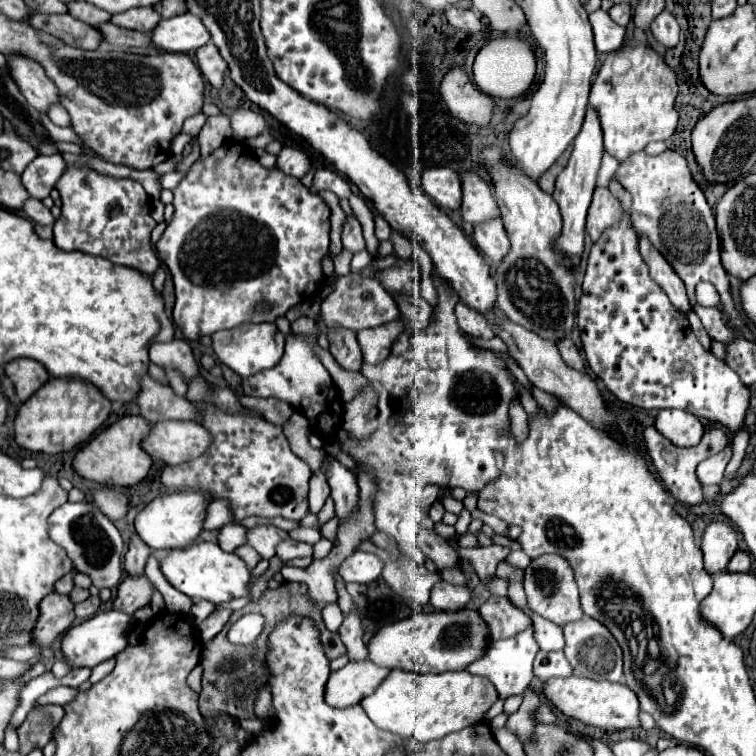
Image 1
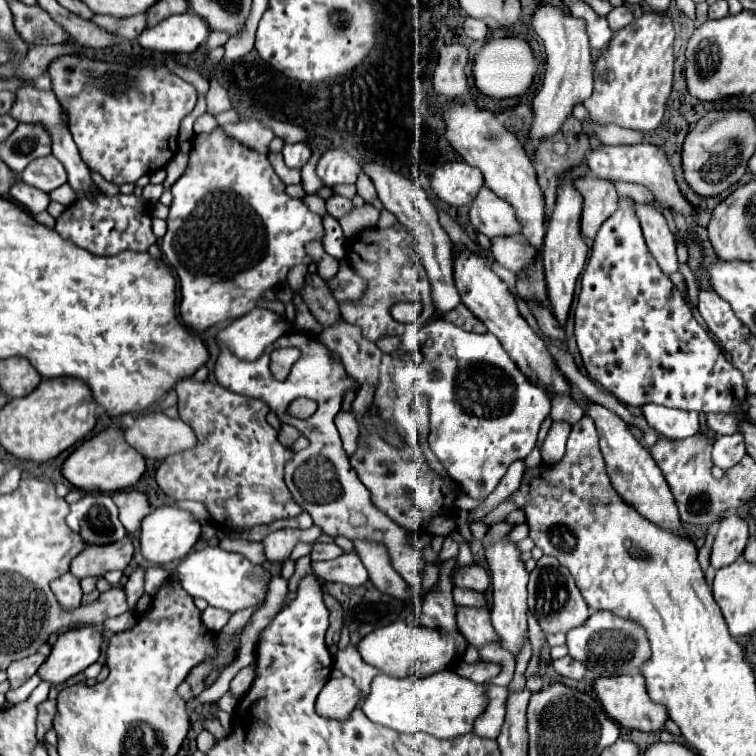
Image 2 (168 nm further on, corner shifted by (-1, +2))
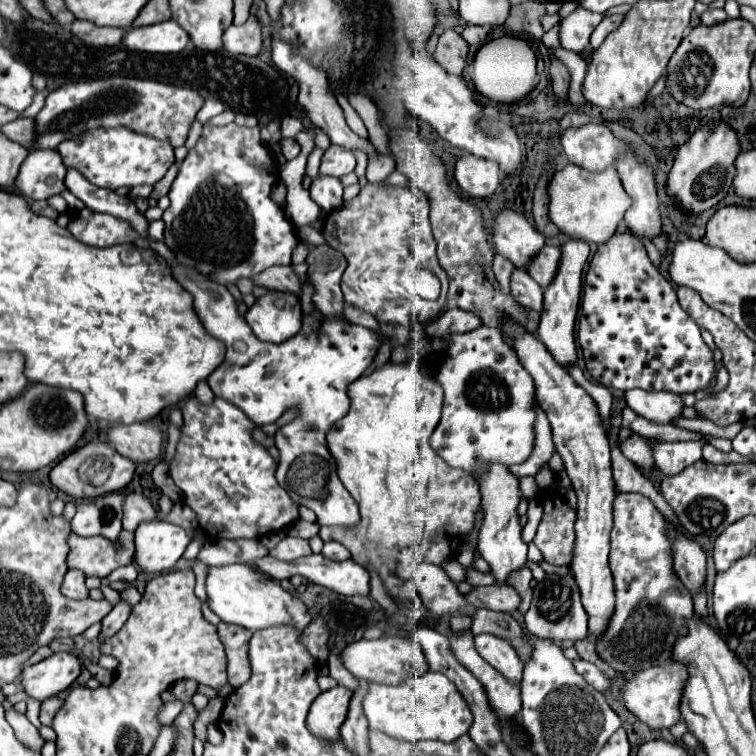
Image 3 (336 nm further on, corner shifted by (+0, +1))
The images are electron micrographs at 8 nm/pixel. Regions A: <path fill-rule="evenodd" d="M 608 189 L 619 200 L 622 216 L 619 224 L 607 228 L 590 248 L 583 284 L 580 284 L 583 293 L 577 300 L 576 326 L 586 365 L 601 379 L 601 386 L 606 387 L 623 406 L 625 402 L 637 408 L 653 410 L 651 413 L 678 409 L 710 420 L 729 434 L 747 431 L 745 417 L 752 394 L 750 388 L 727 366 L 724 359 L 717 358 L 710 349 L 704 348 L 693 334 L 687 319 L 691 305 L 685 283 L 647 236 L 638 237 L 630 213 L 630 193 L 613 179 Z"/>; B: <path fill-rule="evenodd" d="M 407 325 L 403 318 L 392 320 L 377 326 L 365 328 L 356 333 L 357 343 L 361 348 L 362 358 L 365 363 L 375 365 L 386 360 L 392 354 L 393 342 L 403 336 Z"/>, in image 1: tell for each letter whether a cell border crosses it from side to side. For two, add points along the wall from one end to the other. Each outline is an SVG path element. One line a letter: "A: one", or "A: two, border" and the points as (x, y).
A: two, border (640, 237), (638, 248), (649, 275), (666, 293), (670, 302), (686, 315)
B: one

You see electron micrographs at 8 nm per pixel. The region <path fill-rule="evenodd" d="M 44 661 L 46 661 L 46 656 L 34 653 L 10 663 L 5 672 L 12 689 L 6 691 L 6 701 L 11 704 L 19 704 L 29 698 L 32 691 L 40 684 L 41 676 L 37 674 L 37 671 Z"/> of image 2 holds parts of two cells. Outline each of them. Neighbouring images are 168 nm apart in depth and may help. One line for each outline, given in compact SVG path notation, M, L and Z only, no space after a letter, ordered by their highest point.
M34 653L10 663L5 672L7 673L7 680L11 682L11 687L15 689L22 686L24 682L28 681L28 678L37 673L44 661L46 661L46 656L41 653Z
M35 673L31 678L28 678L28 681L24 682L22 686L7 690L5 693L6 701L9 701L11 704L19 704L19 702L26 701L30 694L32 694L32 691L38 687L40 681L41 676Z

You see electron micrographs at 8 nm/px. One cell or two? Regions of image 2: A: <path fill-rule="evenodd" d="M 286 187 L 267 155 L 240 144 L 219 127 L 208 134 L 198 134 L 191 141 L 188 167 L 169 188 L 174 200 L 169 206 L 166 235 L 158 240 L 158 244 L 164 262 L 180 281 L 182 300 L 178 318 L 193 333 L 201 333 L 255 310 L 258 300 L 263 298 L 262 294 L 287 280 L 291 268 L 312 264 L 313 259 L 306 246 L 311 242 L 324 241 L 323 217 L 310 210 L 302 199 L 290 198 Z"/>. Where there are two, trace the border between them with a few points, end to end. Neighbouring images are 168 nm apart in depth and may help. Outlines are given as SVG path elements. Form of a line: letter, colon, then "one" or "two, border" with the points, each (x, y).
A: one

